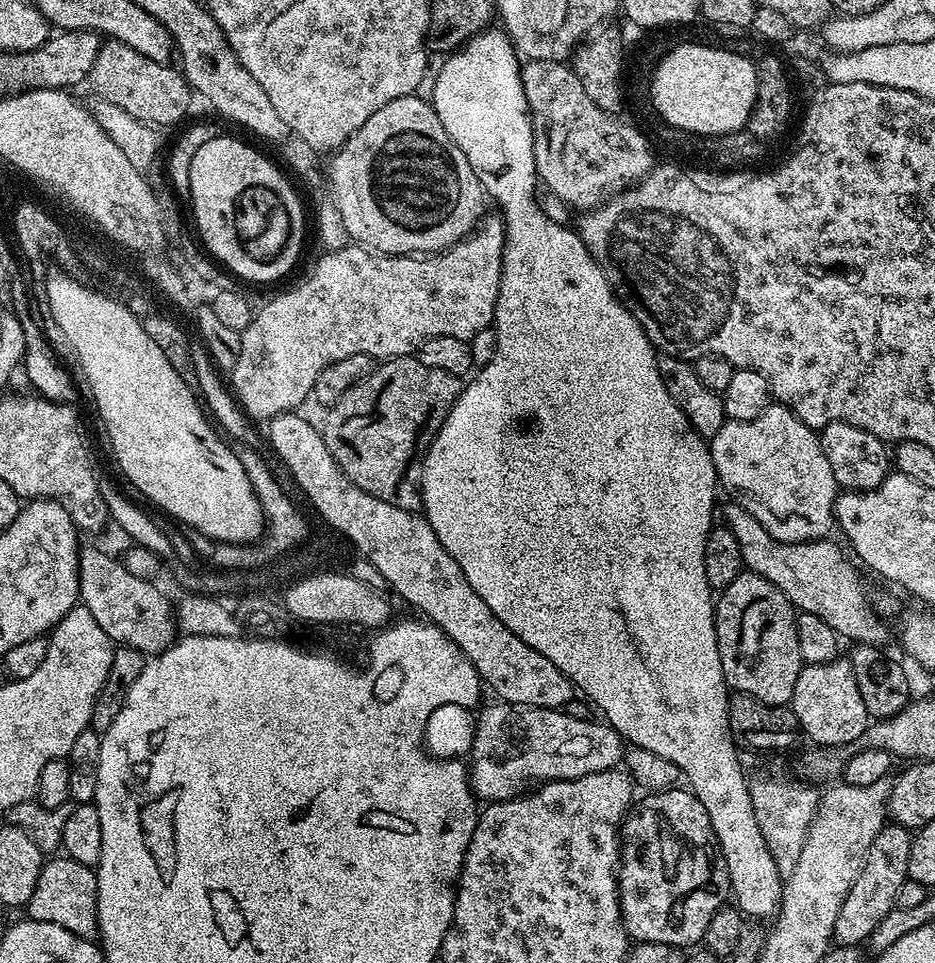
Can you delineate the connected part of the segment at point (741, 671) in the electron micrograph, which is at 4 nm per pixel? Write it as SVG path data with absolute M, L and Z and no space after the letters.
M740 572L730 586L722 589L714 604L714 637L718 642L723 683L729 689L745 692L767 704L791 705L794 682L798 682L798 674L805 665L802 654L798 654L797 615L797 609L778 586L754 572Z

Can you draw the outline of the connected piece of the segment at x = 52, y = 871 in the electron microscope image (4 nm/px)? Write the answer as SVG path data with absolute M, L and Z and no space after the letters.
M57 854L53 860L52 857L45 859L42 870L38 874L38 886L34 886L34 894L30 894L26 916L30 920L62 926L62 930L70 930L70 934L91 941L97 935L97 902L98 882L94 869L90 866L82 866L82 862L74 862L69 856Z

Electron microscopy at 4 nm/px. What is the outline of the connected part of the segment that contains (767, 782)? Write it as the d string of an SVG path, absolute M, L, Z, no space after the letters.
M768 776L765 780L752 780L752 813L758 818L758 830L762 830L762 838L766 838L768 852L774 857L779 875L787 878L794 874L794 865L802 854L802 846L806 844L806 834L810 822L816 813L821 793L815 792L811 783L803 779L779 780L776 776Z

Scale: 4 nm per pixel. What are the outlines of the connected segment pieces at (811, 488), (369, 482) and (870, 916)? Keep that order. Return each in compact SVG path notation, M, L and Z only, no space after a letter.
M773 402L766 410L766 414L758 414L758 418L754 418L750 422L725 419L722 430L718 430L718 434L714 434L710 447L712 449L712 461L714 462L713 473L719 487L721 484L729 492L728 496L748 510L773 535L773 538L784 540L786 543L802 543L806 540L825 539L831 533L828 531L834 528L834 513L836 511L836 497L838 495L838 485L834 478L834 470L830 470L830 462L826 462L826 454L822 454L819 435L813 429L807 428L789 408L785 408L783 404Z
M415 355L398 356L377 363L374 371L362 382L358 382L338 402L327 409L328 416L322 423L326 450L334 454L334 462L366 494L382 498L407 512L419 513L422 508L420 489L408 481L408 471L412 468L412 459L429 451L432 439L438 430L447 422L448 416L455 409L458 398L462 395L461 377L446 374L446 370L434 370L434 366L425 366L416 360Z
M888 822L878 838L870 842L870 850L862 870L854 886L850 886L850 894L846 894L842 910L838 910L838 922L834 922L832 935L837 945L863 945L870 938L870 934L874 934L874 926L878 926L878 922L882 922L882 918L886 918L886 914L890 914L890 910L896 907L895 895L908 874L912 838L913 833L909 829Z

